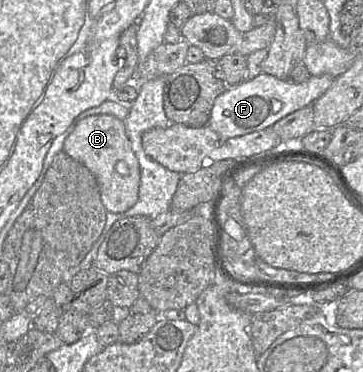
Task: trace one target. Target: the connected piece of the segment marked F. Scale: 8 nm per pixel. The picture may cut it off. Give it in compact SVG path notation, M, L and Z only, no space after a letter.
M262 72L250 81L242 81L237 85L228 86L228 89L215 99L208 125L219 135L228 138L272 127L285 116L312 104L327 91L334 79L332 76L324 74L321 76L311 76L307 81L297 84Z

